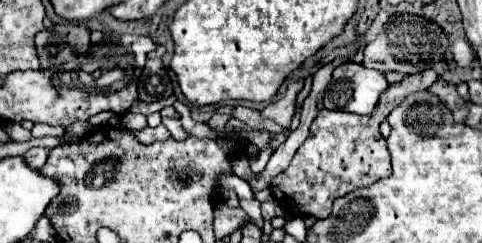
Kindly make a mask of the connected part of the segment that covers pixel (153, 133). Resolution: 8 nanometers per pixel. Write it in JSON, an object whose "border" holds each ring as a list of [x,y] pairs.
{"border":[[[146,126],[146,128],[142,128],[138,132],[132,132],[132,134],[138,138],[138,142],[142,142],[146,146],[152,144],[152,142],[156,142],[156,140],[168,140],[170,138],[170,132],[164,126],[158,126],[158,128]]]}

